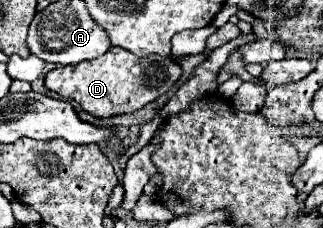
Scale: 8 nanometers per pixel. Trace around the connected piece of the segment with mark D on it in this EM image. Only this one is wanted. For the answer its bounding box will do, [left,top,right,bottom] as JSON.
[45,46,183,116]

